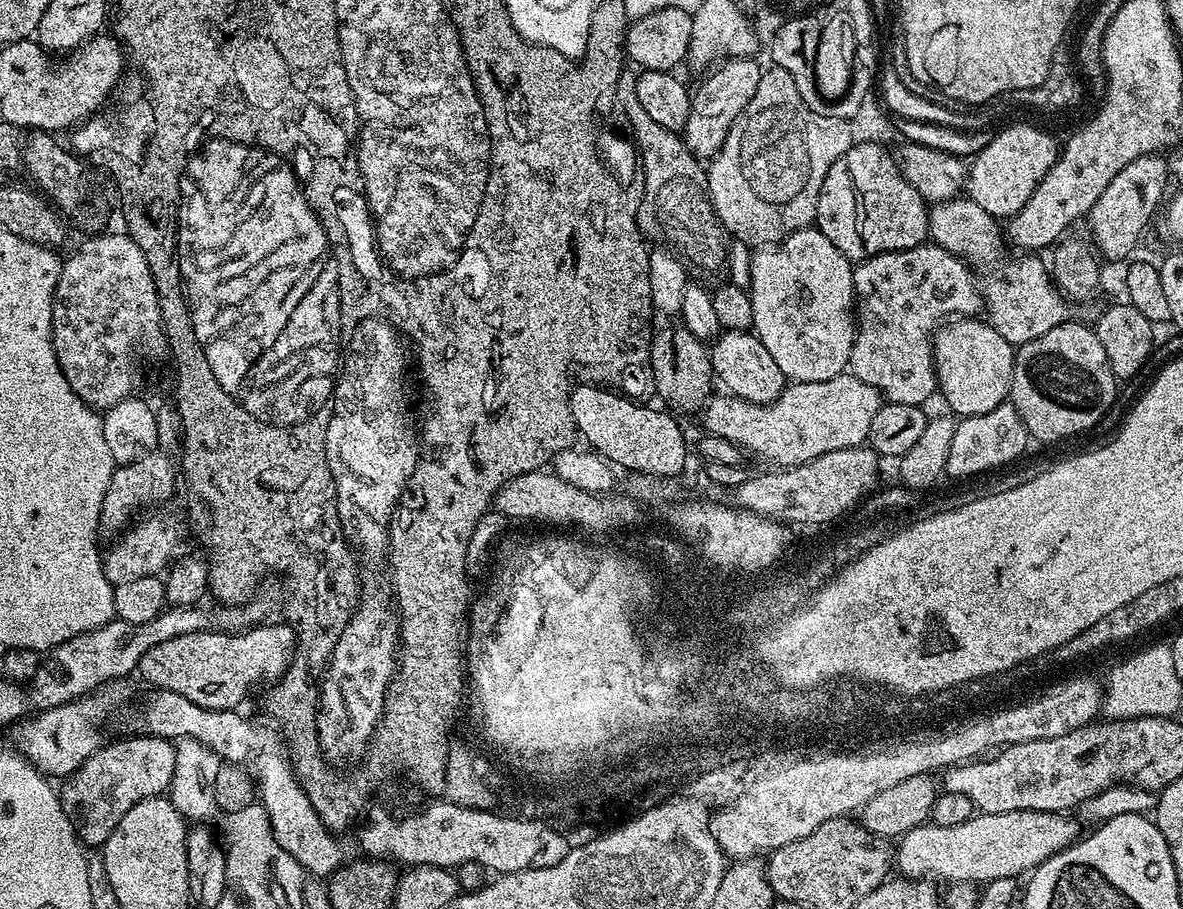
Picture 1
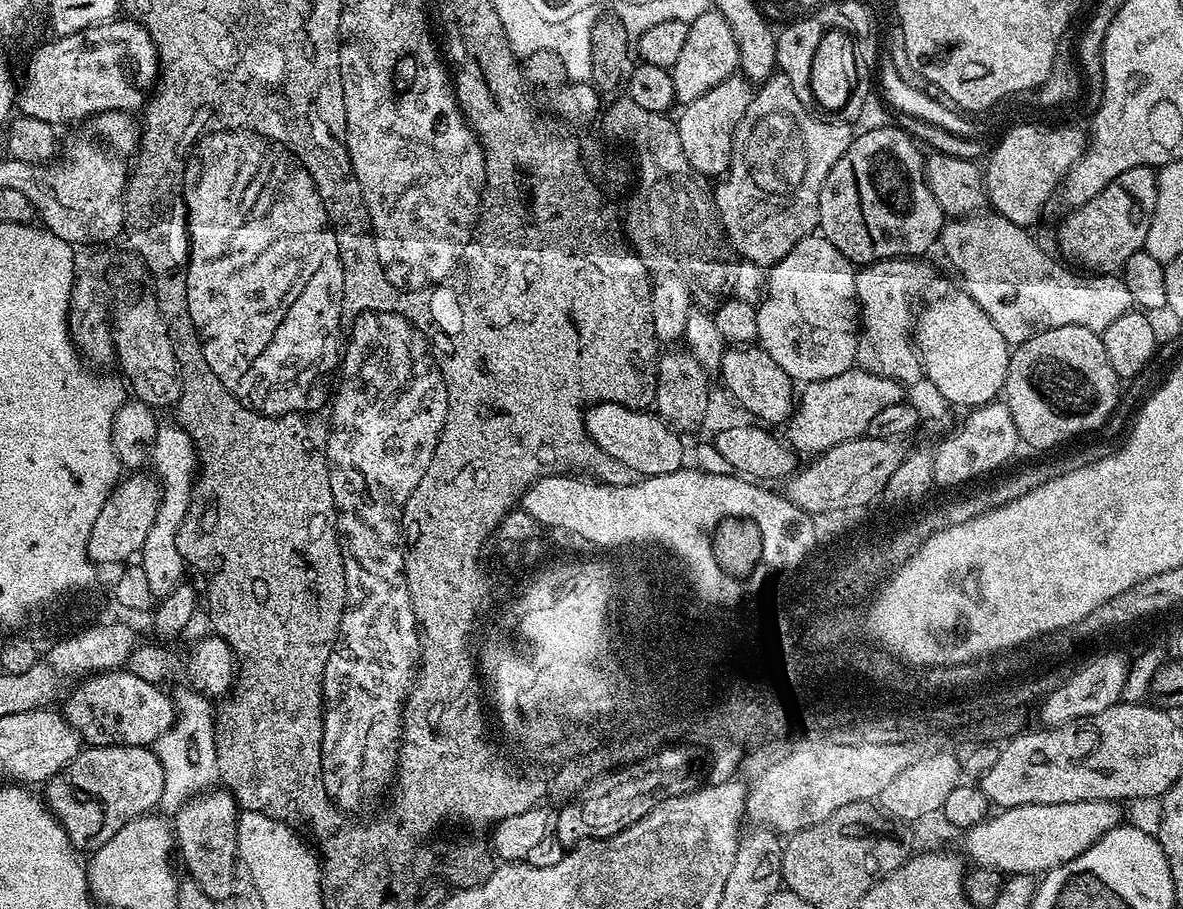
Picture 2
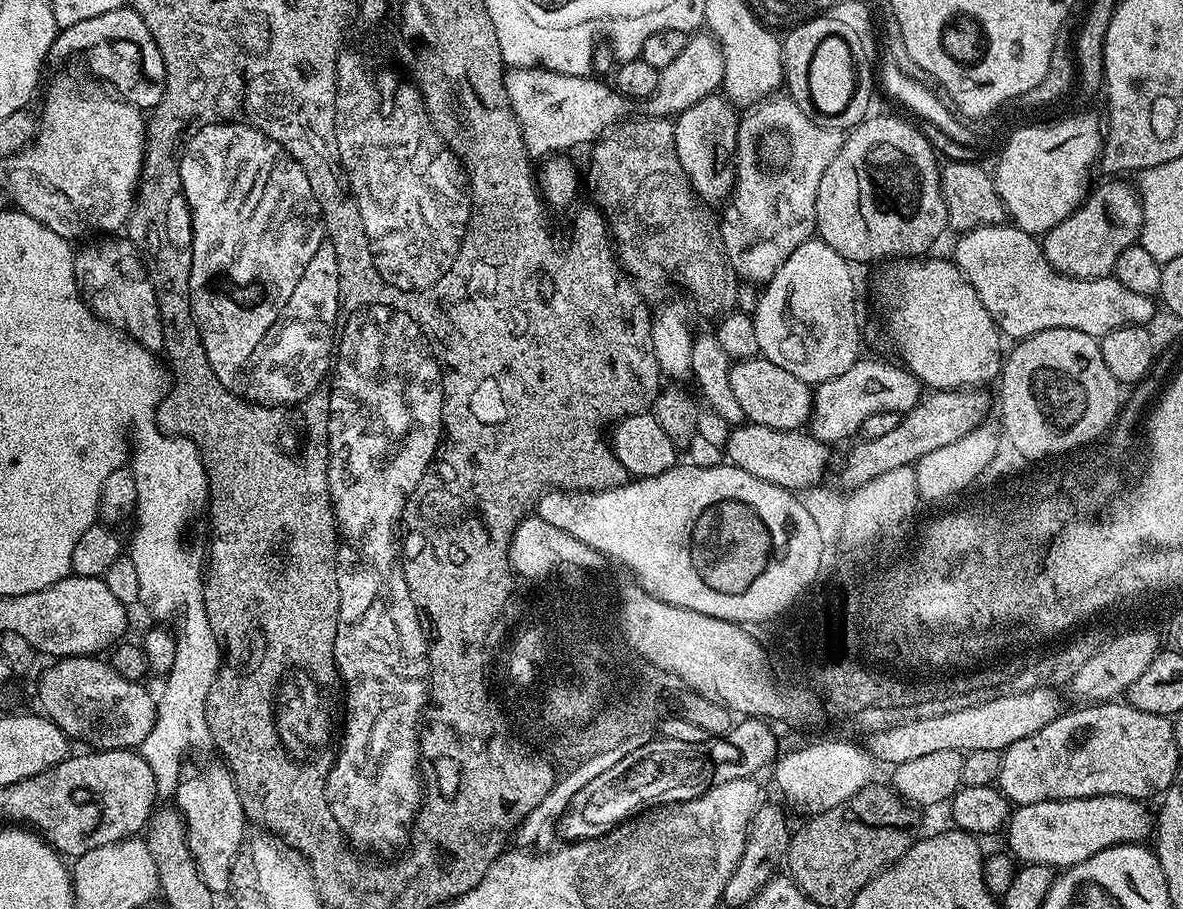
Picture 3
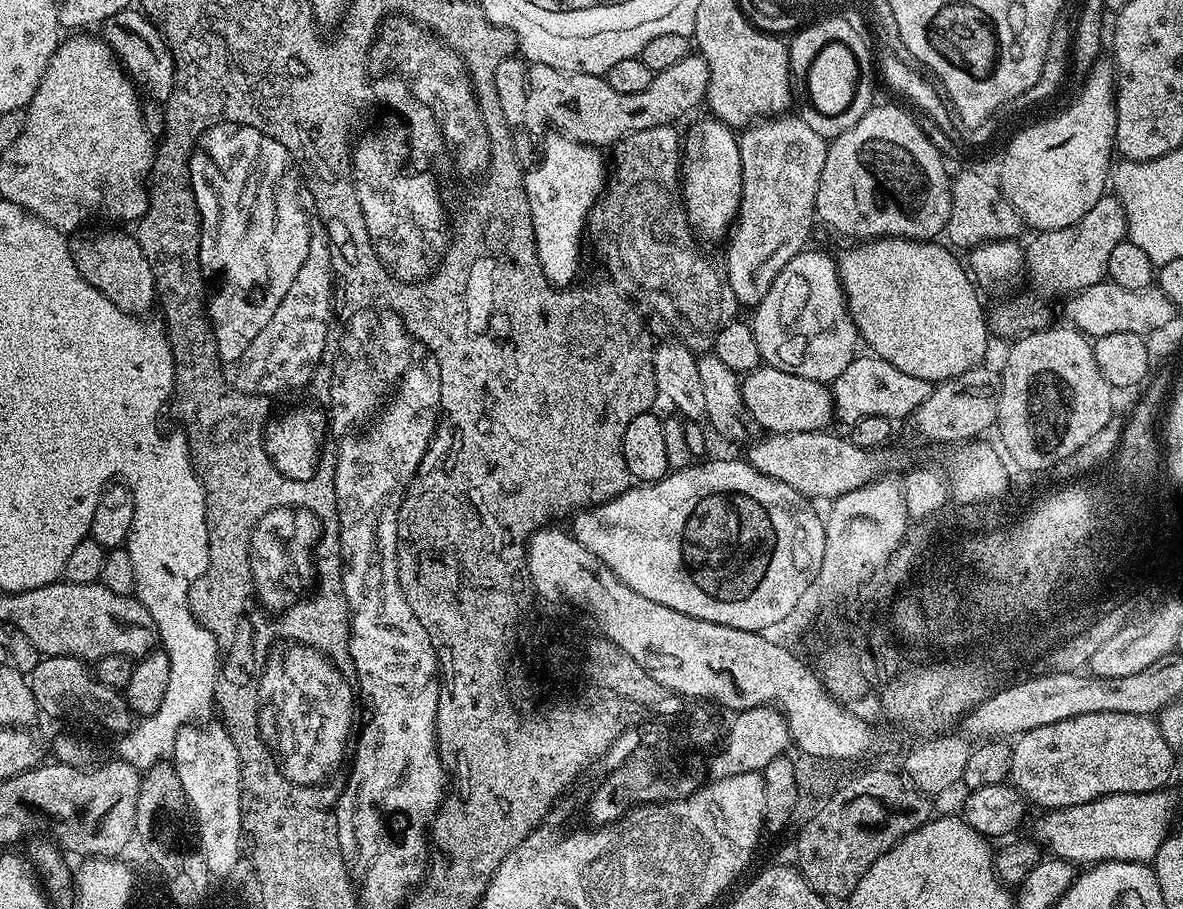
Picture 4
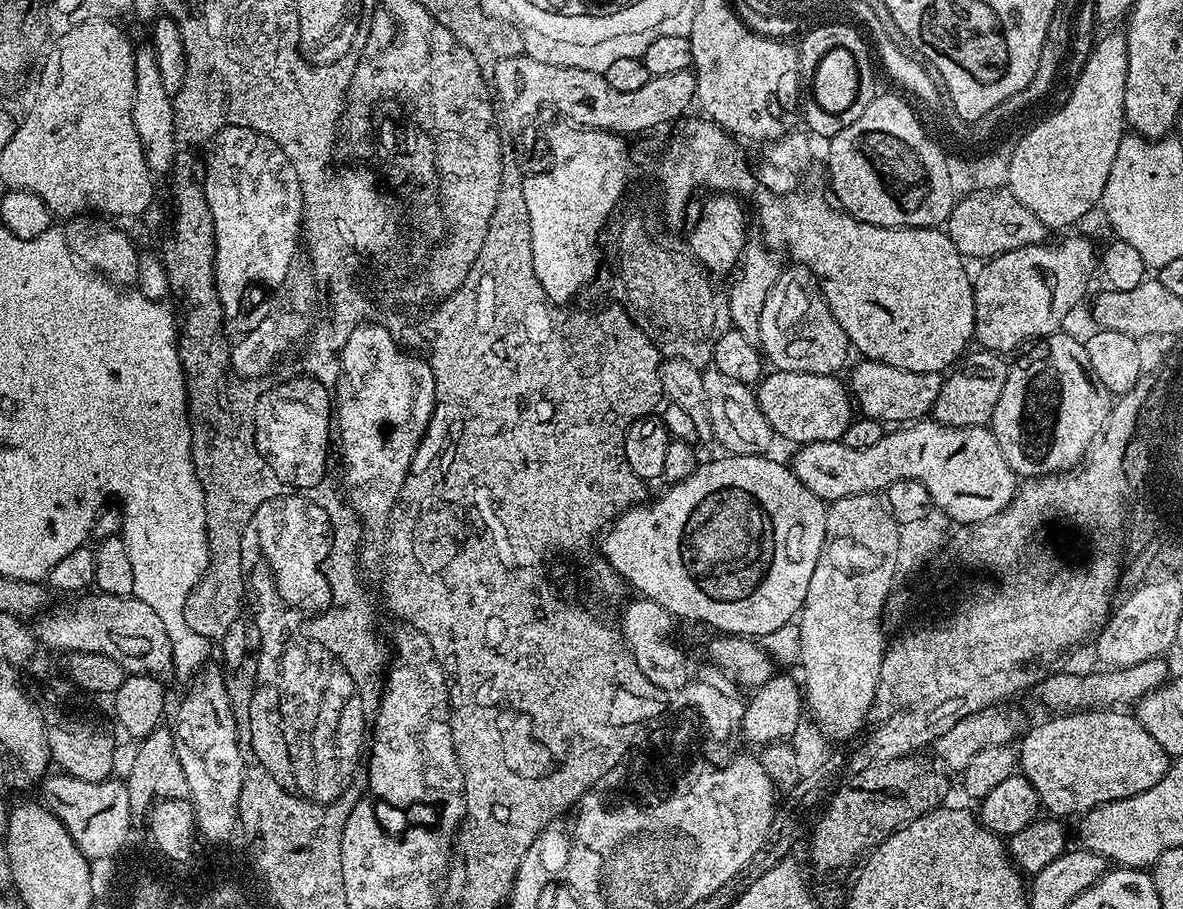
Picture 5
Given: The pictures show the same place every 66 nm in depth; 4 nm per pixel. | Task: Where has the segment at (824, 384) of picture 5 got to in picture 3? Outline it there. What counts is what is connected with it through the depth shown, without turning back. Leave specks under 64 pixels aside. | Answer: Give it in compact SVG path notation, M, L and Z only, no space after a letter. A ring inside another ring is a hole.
M769 360L735 361L730 370L730 390L734 390L734 399L742 406L745 421L794 432L803 429L812 419L813 389L805 380L794 378L790 370L782 370L782 366L774 366Z

